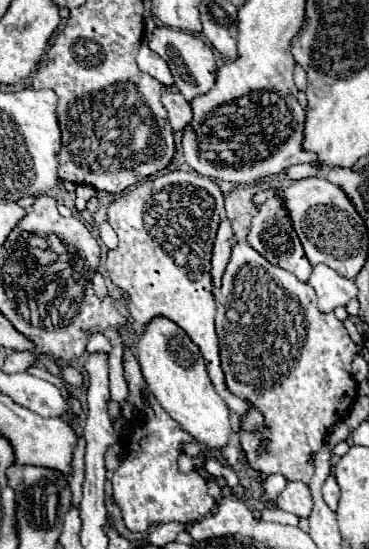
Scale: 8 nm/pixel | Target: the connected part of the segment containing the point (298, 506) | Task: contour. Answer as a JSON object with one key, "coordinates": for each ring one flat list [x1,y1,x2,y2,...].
{"coordinates":[[288,482,276,498,276,506,296,516,308,516,312,512,312,496,304,482]]}

